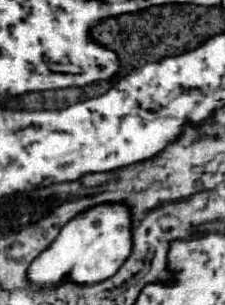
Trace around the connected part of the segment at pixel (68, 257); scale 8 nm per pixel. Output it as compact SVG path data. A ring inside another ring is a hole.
M99 204L99 208L91 208L87 216L75 216L75 220L71 220L71 224L65 224L61 228L55 242L27 270L31 284L37 288L47 288L47 286L59 284L65 278L71 278L77 284L95 284L95 282L111 278L133 250L133 228L131 226L133 226L133 220L131 220L131 212L127 212L127 204Z

